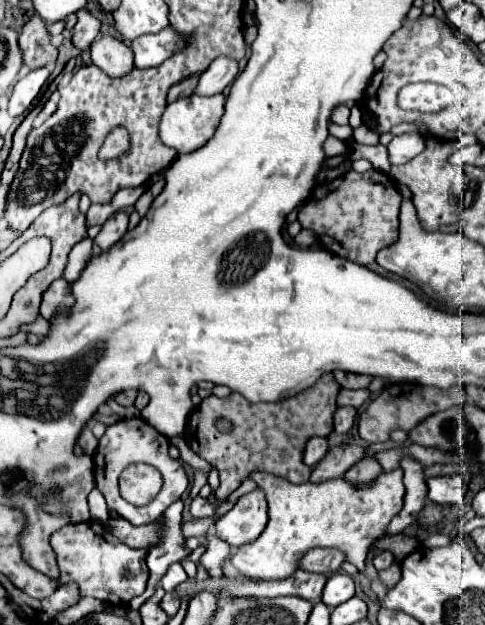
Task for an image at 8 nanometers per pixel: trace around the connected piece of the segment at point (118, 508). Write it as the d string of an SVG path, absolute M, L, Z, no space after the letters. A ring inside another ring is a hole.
M141 418L121 420L121 422L113 424L113 426L107 426L107 432L99 440L99 448L93 454L93 464L95 464L95 472L93 474L95 474L97 488L101 490L101 494L107 500L109 510L115 510L117 514L121 514L131 524L141 526L141 524L149 524L149 522L157 520L169 508L169 504L173 504L177 498L181 498L181 494L189 486L189 480L187 480L187 474L185 474L183 466L179 464L179 460L171 458L167 450L169 450L169 438L159 434L153 426L149 426ZM135 462L151 464L163 476L163 490L161 490L161 494L151 504L147 504L143 508L137 508L137 506L129 504L127 500L123 500L121 494L119 494L119 486L117 486L117 474L125 468L125 464L135 464Z

